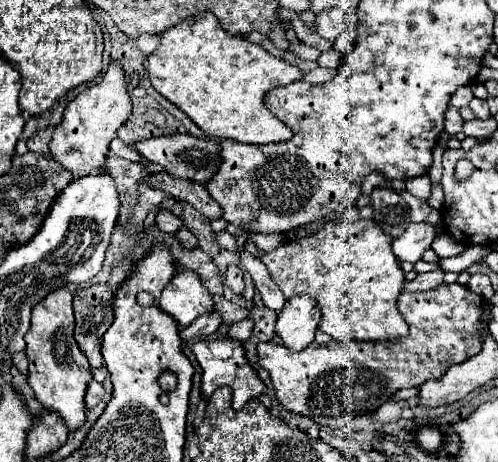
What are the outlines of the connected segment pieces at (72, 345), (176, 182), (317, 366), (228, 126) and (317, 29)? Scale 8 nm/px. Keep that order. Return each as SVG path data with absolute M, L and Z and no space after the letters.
M66 288L50 292L32 310L32 326L26 338L28 356L28 382L38 398L38 402L66 422L68 430L74 432L86 422L86 388L92 382L92 372L86 356L74 340L74 314L72 314L72 294Z
M168 172L152 174L150 184L154 188L160 188L160 190L172 194L178 200L184 200L184 202L192 204L196 210L200 210L210 220L222 218L220 204L216 200L212 200L212 196L208 196L208 188L204 184L196 184L192 180L180 180L176 176L168 174Z
M450 284L438 286L428 292L402 292L398 298L398 310L410 326L406 338L393 341L352 342L340 344L330 342L328 346L316 346L312 342L300 352L292 352L282 344L260 342L258 344L258 364L270 374L278 402L300 416L312 418L320 426L338 428L348 416L372 414L378 410L396 390L422 386L426 380L438 380L452 364L464 362L482 348L482 296L472 292L468 286Z
M210 12L168 28L162 34L162 44L148 56L146 70L152 86L174 106L178 106L194 124L198 124L208 138L228 138L244 144L272 144L288 142L294 136L284 122L280 122L270 110L266 110L264 96L272 88L288 86L296 80L302 80L304 74L300 74L300 70L296 70L296 66L288 64L286 60L268 54L262 46L252 44L246 38L228 34Z
M326 8L320 14L316 14L316 22L312 32L326 38L326 40L336 40L338 34L346 30L346 14L340 8Z

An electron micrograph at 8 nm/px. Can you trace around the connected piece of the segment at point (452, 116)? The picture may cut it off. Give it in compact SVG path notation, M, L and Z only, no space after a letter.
M450 106L448 110L446 110L446 132L448 134L458 134L460 130L462 130L462 124L464 124L464 120L462 120L462 116L460 116L460 110L458 108L454 108L454 106Z

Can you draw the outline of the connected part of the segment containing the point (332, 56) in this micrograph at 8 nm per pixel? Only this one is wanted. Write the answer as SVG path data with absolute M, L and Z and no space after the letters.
M332 48L332 50L322 52L322 56L318 58L318 66L326 66L326 68L338 68L338 66L340 66L340 60L342 60L340 52L336 52L336 50Z

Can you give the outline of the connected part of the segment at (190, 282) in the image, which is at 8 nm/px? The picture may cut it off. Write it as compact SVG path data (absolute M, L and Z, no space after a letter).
M190 268L180 270L168 282L160 298L160 308L176 318L180 328L190 326L200 314L212 314L212 310L216 310L212 294Z

